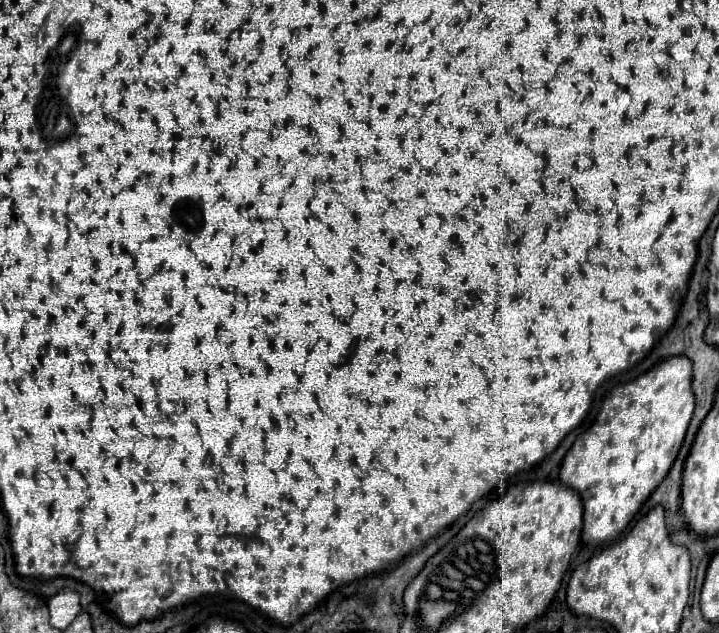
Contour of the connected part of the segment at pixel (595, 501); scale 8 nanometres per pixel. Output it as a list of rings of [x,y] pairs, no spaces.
[[[673,356],[629,384],[613,388],[603,400],[595,424],[565,454],[559,478],[583,500],[583,544],[615,540],[635,518],[643,502],[669,474],[695,410],[691,360]]]

